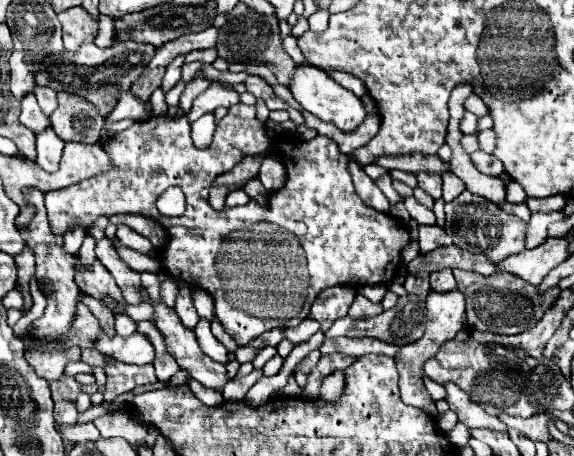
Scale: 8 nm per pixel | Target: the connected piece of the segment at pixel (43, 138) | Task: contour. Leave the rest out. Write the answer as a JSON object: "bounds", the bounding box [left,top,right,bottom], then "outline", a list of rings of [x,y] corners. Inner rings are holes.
{"bounds":[36,128,64,172],"outline":[[[48,128],[48,132],[40,132],[36,136],[36,150],[38,150],[36,164],[46,172],[56,172],[62,156],[62,148],[64,148],[64,142],[54,134],[52,128]]]}

